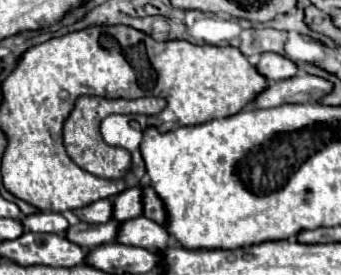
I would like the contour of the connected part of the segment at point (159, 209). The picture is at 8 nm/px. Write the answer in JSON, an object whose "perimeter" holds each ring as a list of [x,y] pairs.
{"perimeter":[[[141,178],[141,186],[145,190],[145,216],[155,220],[157,224],[161,226],[167,226],[167,210],[165,210],[165,204],[163,200],[159,198],[159,194],[149,186],[149,180]]]}

